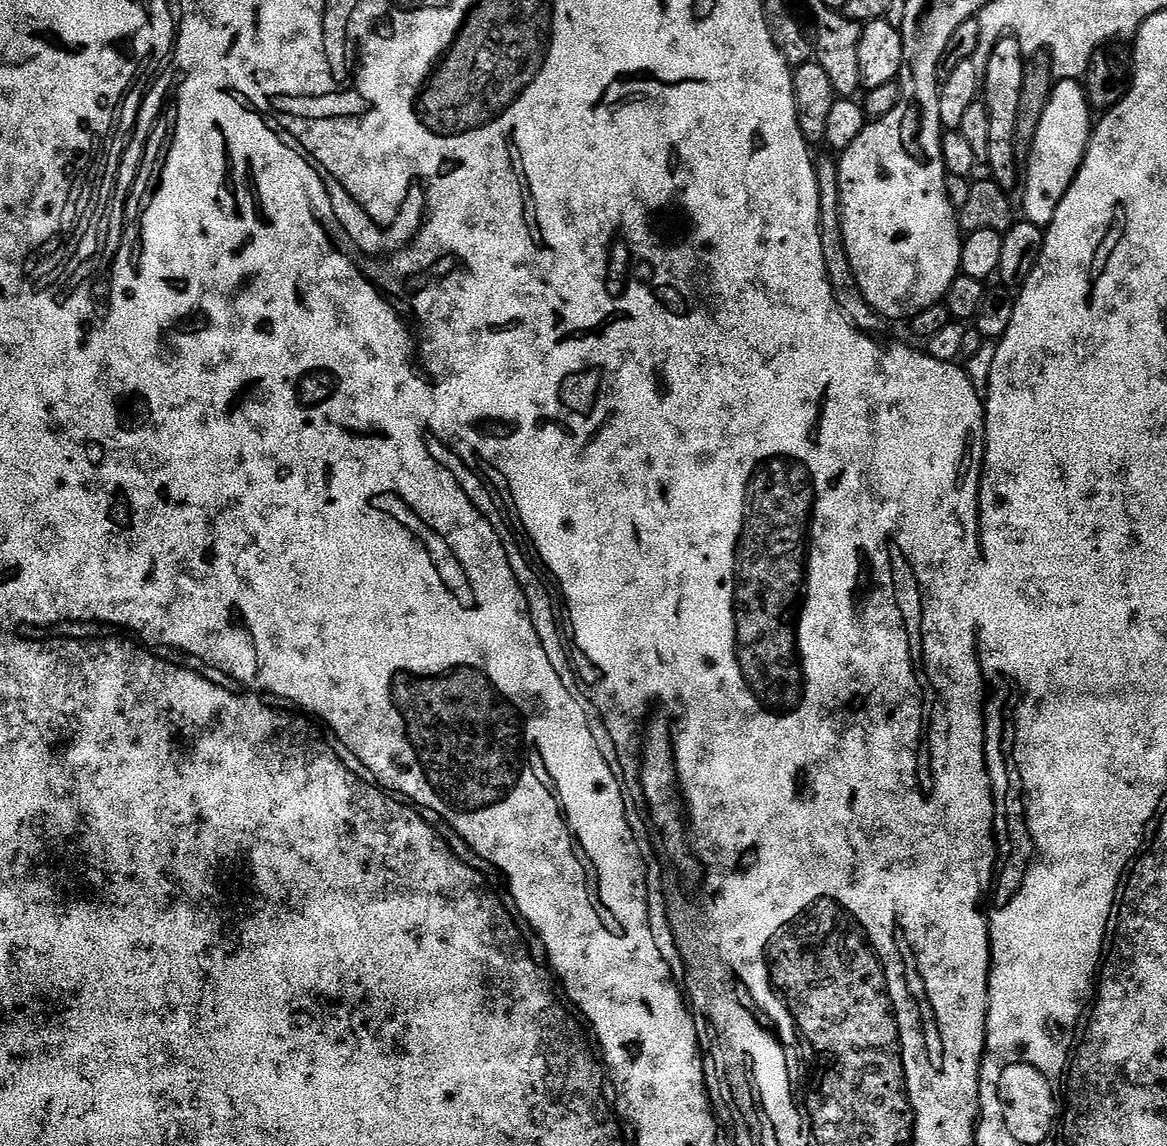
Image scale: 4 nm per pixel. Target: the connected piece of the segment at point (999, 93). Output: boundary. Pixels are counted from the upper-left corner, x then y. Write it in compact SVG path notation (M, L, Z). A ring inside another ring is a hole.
M1005 38L996 41L992 52L982 64L982 103L990 116L990 146L986 149L988 155L986 167L989 168L991 179L1005 190L1017 187L1018 172L1016 167L1016 139L1014 126L1018 119L1018 101L1022 94L1022 74L1024 73L1025 57L1020 51L1020 45L1015 39Z

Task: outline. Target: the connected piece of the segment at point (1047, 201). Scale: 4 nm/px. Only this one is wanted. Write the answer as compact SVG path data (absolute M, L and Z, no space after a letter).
M1056 80L1050 102L1046 102L1046 110L1042 114L1042 122L1038 122L1038 134L1034 134L1032 152L1026 161L1028 173L1022 176L1023 219L1027 223L1047 229L1088 153L1093 127L1094 116L1088 107L1088 95L1084 92L1083 83L1080 80Z

